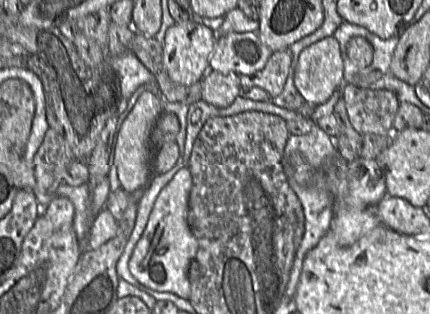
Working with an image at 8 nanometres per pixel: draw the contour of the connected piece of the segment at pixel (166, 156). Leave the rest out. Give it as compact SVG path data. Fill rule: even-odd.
M145 91L137 99L119 131L114 150L114 165L117 168L120 187L128 194L147 186L153 175L161 175L169 171L179 158L179 147L176 142L165 143L154 154L151 151L149 135L161 113L162 101L160 97L152 92Z

